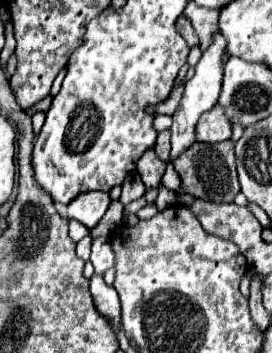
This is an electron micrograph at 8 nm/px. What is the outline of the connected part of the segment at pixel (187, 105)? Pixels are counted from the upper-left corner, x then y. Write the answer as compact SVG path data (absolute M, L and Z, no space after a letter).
M220 33L214 35L212 47L208 47L208 51L202 55L200 63L196 65L194 77L184 87L182 101L180 101L178 109L176 109L176 113L172 115L174 123L170 127L170 131L172 131L172 153L170 153L170 161L174 161L180 153L184 153L186 149L190 149L196 143L196 123L198 123L200 115L204 111L210 111L210 107L214 107L216 101L218 101L220 87L222 87L222 53L224 53L224 49L226 49L226 39Z

